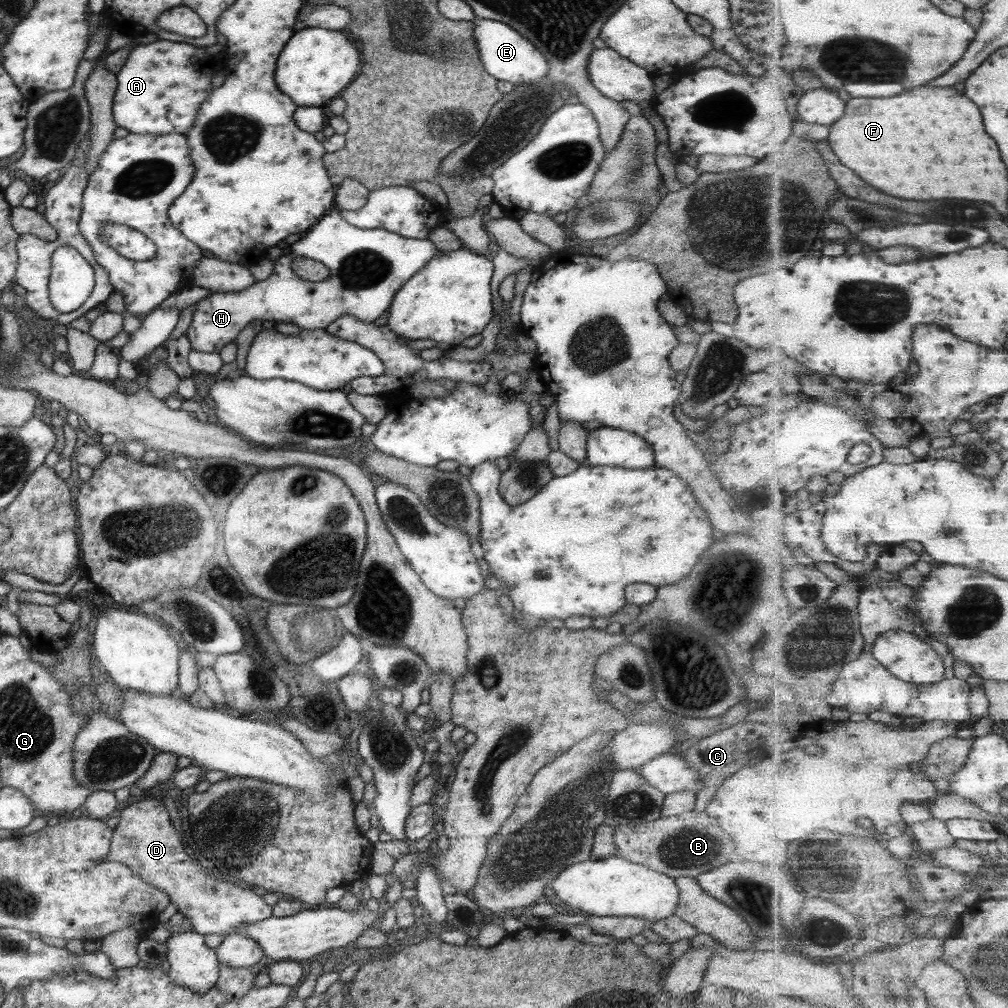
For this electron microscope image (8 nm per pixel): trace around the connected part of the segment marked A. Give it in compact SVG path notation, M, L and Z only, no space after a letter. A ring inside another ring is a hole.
M163 39L144 45L137 44L116 74L116 89L112 98L112 119L115 126L125 128L131 134L161 135L176 132L185 135L195 120L199 106L213 89L210 62L205 47Z

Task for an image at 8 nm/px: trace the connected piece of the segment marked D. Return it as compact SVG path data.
M140 798L120 812L113 828L105 860L124 865L141 881L158 888L190 924L197 934L230 934L246 924L253 924L272 916L272 907L243 884L230 884L226 879L209 876L197 860L191 860L181 845L180 832L171 825L161 800Z

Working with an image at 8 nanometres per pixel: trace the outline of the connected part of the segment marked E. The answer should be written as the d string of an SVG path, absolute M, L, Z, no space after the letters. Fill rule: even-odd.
M473 18L473 36L476 40L476 47L480 54L480 61L489 76L503 82L511 84L521 84L521 82L533 82L546 76L549 70L549 63L545 57L516 30L507 26L504 22Z

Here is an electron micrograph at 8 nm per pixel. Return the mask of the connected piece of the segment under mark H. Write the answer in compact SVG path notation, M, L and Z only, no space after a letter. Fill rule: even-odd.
M333 207L318 218L303 237L290 244L288 255L280 256L273 261L272 273L265 280L256 281L239 292L209 293L198 300L194 304L191 322L184 335L190 342L191 351L218 354L226 344L235 341L235 336L251 320L291 322L299 329L324 329L340 314L350 314L362 321L371 322L388 310L394 294L403 286L403 282L407 282L417 270L440 253L443 252L437 250L437 247L427 239L405 238L383 229L357 228L341 218L338 210ZM297 257L311 259L326 266L329 274L327 280L308 281L297 277L292 272L292 262Z

